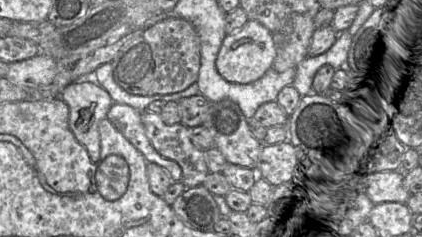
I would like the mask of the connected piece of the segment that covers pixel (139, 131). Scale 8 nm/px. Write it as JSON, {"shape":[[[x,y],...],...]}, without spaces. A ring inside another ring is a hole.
{"shape":[[[114,103],[106,118],[144,156],[147,163],[162,167],[173,182],[181,181],[182,170],[178,163],[163,158],[153,148],[146,135],[140,111],[126,104]]]}

